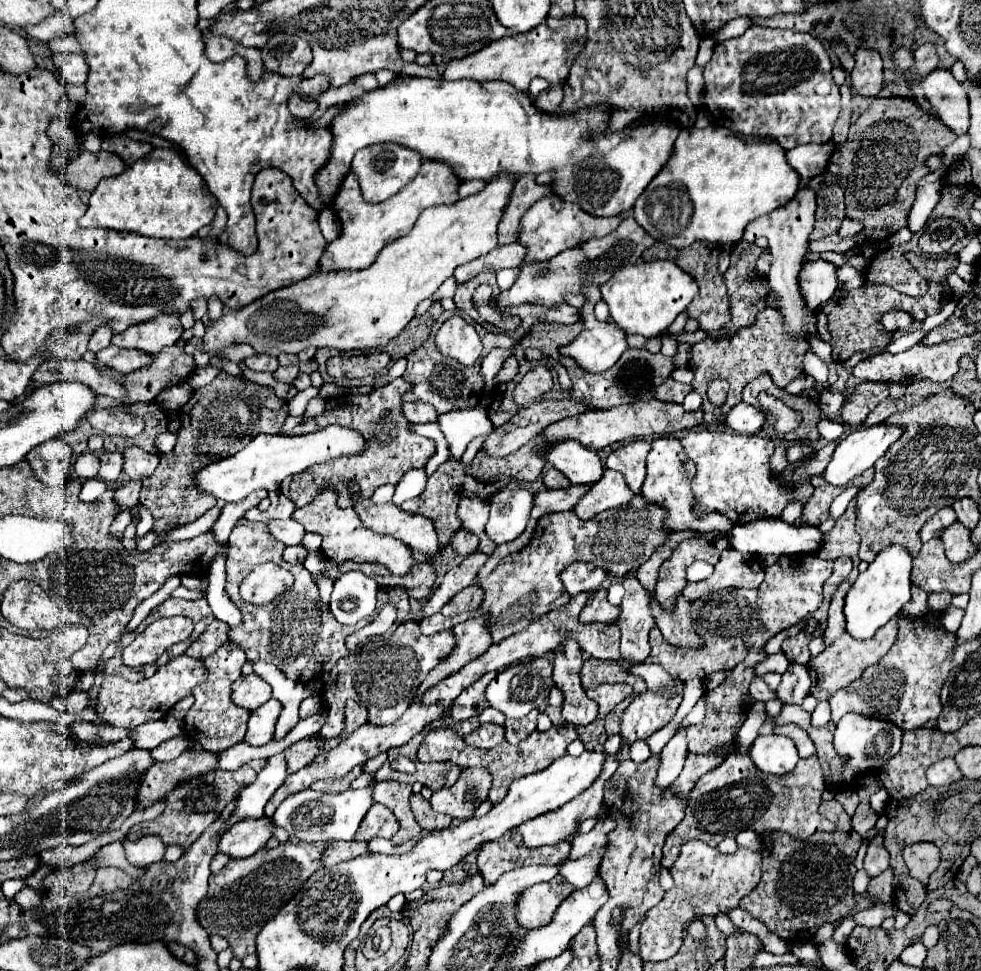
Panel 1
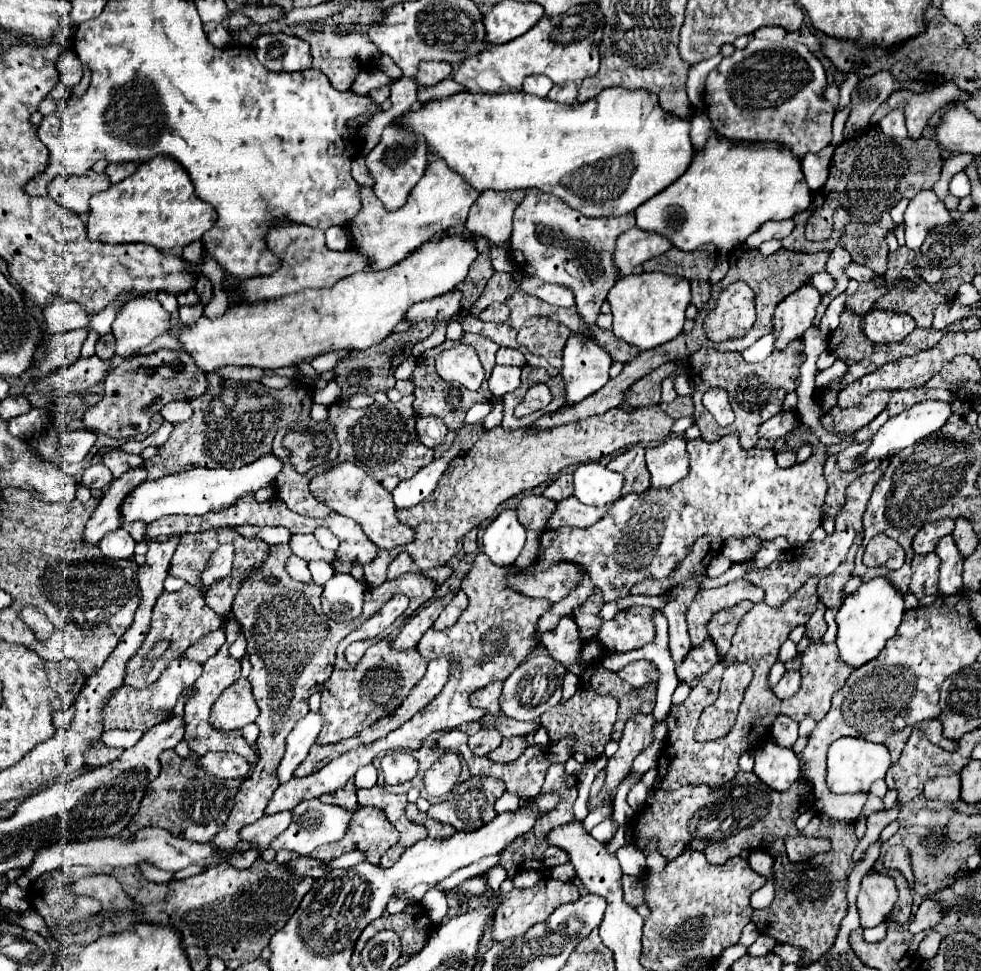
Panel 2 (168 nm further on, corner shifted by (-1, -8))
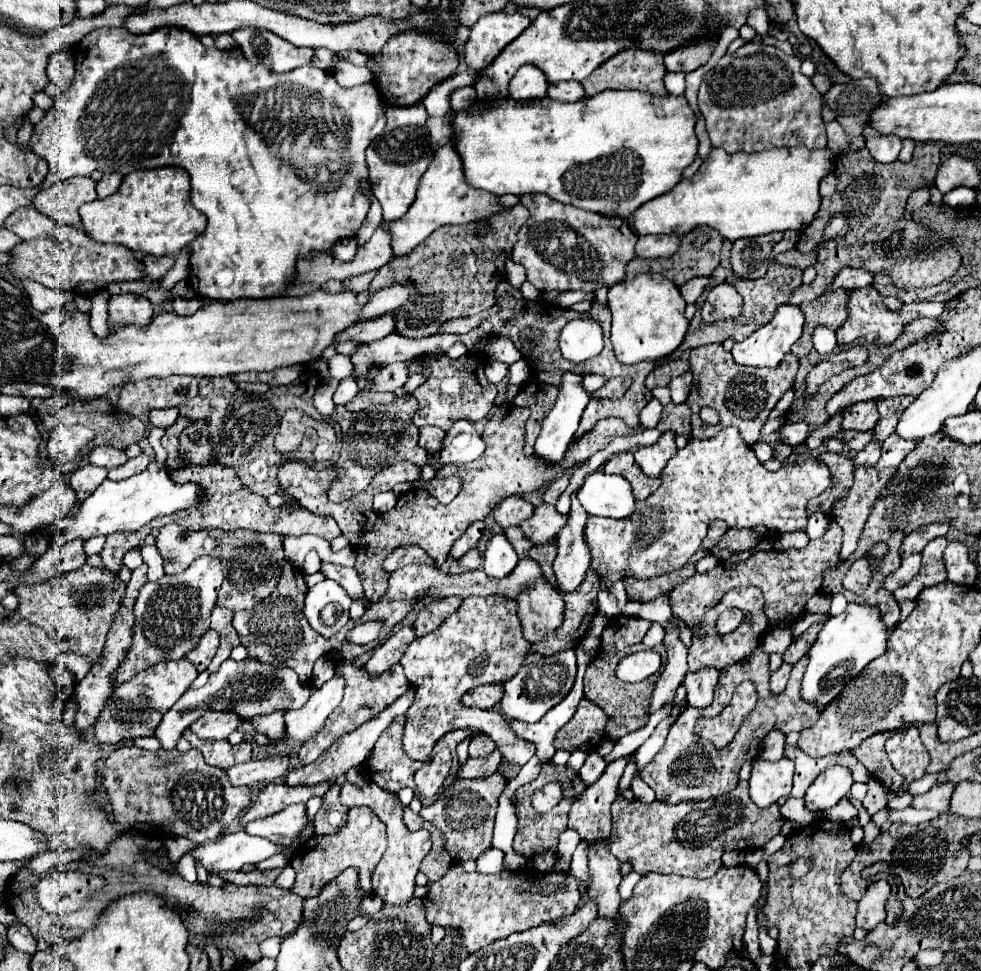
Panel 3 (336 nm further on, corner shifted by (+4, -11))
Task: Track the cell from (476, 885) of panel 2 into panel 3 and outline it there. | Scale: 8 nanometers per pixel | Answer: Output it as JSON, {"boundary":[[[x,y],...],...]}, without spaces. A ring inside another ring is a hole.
{"boundary":[[[452,864],[448,872],[438,882],[428,882],[428,894],[424,896],[426,920],[428,924],[436,924],[442,928],[452,928],[460,934],[462,944],[472,954],[492,944],[498,938],[508,938],[514,932],[530,930],[542,922],[550,922],[562,916],[570,916],[580,902],[580,884],[570,874],[542,874],[536,870],[516,870],[502,874],[478,874],[464,872],[460,864]]]}

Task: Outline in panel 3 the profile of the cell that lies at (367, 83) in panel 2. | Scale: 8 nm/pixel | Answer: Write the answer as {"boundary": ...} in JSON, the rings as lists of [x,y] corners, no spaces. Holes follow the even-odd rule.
{"boundary":[[[340,60],[334,68],[334,78],[340,86],[344,88],[352,88],[358,84],[366,84],[370,82],[370,70],[366,70],[364,66],[354,66],[346,60]]]}

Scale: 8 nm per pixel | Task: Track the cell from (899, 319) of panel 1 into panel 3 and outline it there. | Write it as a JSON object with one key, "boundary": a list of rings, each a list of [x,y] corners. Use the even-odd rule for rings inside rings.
{"boundary":[[[874,286],[854,288],[848,296],[846,312],[848,312],[848,318],[836,330],[836,340],[840,346],[852,344],[856,338],[866,338],[866,342],[874,346],[888,346],[888,344],[876,344],[874,340],[882,338],[882,334],[888,330],[894,330],[894,328],[904,330],[904,324],[900,322],[900,318],[884,306]]]}

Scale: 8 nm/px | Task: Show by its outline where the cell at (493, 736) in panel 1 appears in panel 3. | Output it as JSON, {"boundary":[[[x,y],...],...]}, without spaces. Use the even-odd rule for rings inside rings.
{"boundary":[[[476,732],[470,742],[470,758],[486,758],[496,750],[496,744],[492,742],[490,736]]]}

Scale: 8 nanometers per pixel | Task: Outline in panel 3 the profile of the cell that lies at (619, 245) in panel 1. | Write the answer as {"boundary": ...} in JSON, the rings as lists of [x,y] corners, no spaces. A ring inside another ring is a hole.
{"boundary":[[[664,234],[664,236],[640,236],[636,244],[636,254],[642,258],[662,258],[672,256],[680,246],[678,234]]]}

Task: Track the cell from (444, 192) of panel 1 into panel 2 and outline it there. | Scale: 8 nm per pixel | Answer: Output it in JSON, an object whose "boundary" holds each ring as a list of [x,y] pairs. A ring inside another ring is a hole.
{"boundary":[[[433,159],[427,165],[425,175],[409,193],[407,203],[397,211],[387,211],[383,203],[373,193],[369,193],[369,187],[361,185],[361,209],[347,225],[353,237],[353,249],[367,259],[367,269],[389,269],[395,263],[403,261],[411,251],[415,251],[423,241],[427,241],[435,233],[443,233],[453,227],[463,227],[467,221],[469,207],[477,201],[477,197],[479,193],[473,187],[469,187],[469,183],[461,179],[461,175],[451,171],[441,159]]]}

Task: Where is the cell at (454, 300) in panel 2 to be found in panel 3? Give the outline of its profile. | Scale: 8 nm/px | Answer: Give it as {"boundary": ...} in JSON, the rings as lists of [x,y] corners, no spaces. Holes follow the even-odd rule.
{"boundary":[[[382,316],[378,320],[368,320],[368,322],[356,322],[338,334],[334,344],[340,344],[344,340],[356,340],[356,342],[380,340],[380,338],[392,334],[394,328],[396,328],[396,320],[392,316]]]}

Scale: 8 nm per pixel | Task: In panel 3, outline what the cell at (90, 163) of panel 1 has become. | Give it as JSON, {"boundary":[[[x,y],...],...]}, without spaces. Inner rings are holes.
{"boundary":[[[74,176],[38,192],[32,206],[60,224],[74,226],[80,222],[78,208],[92,200],[96,200],[96,182],[86,176]]]}

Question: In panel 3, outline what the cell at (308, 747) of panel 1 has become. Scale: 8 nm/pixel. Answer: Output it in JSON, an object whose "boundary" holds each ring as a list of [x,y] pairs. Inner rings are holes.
{"boundary":[[[406,692],[406,694],[400,696],[392,706],[388,706],[388,710],[380,712],[372,722],[366,722],[364,726],[356,728],[354,732],[348,732],[348,734],[340,736],[314,764],[300,766],[300,768],[294,768],[292,772],[288,772],[286,784],[288,784],[288,786],[314,786],[314,784],[328,782],[328,784],[332,786],[332,784],[334,784],[338,778],[342,778],[350,768],[356,768],[356,766],[360,766],[360,764],[364,762],[364,758],[372,752],[372,748],[374,748],[378,736],[388,728],[388,722],[392,722],[392,718],[404,714],[404,712],[410,708],[412,698],[414,698],[414,694],[412,694],[412,692]]]}

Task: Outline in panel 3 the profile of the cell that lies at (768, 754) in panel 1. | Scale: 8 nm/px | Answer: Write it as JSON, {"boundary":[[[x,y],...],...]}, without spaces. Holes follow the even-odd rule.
{"boundary":[[[762,758],[754,760],[750,776],[750,798],[756,806],[768,808],[778,798],[788,796],[792,790],[794,762],[782,758],[780,762],[764,762]]]}

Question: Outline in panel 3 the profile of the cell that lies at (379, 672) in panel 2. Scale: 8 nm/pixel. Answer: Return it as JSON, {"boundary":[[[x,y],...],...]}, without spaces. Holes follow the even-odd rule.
{"boundary":[[[338,664],[336,666],[338,674],[346,676],[346,688],[344,688],[344,698],[342,702],[336,706],[336,710],[326,718],[322,730],[318,732],[318,736],[314,736],[312,740],[304,742],[302,748],[298,750],[298,760],[302,765],[312,764],[322,752],[334,742],[338,740],[342,734],[356,730],[358,726],[362,726],[364,722],[372,720],[376,714],[380,714],[384,708],[388,708],[396,698],[400,698],[404,692],[408,692],[408,680],[404,678],[404,670],[400,664],[392,666],[392,670],[384,672],[380,678],[368,678],[368,674],[364,674],[364,668],[356,668],[354,664]]]}

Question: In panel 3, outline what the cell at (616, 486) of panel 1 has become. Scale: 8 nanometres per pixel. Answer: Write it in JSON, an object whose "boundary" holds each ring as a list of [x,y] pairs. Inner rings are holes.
{"boundary":[[[540,504],[528,520],[520,522],[520,528],[532,544],[546,544],[552,538],[556,538],[564,522],[566,516],[558,514],[552,504]]]}

